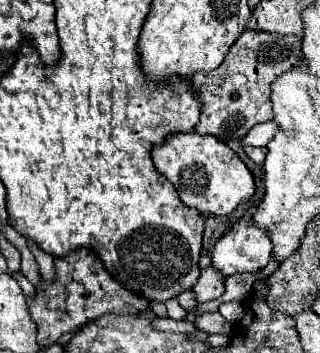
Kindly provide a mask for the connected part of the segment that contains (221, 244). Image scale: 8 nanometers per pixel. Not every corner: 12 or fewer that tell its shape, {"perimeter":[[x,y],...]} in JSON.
{"perimeter":[[238,220],[212,252],[222,276],[270,262],[270,240]]}

